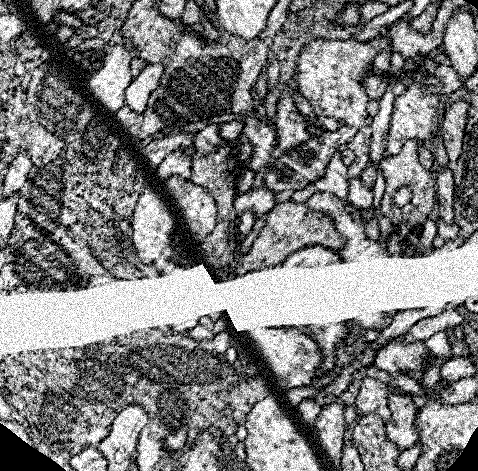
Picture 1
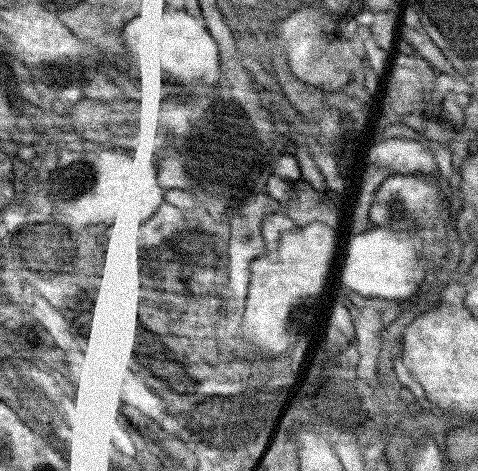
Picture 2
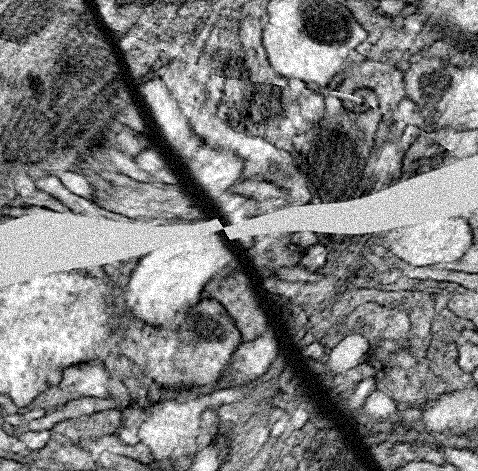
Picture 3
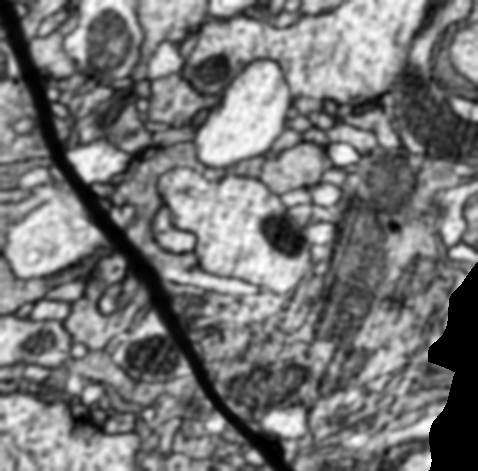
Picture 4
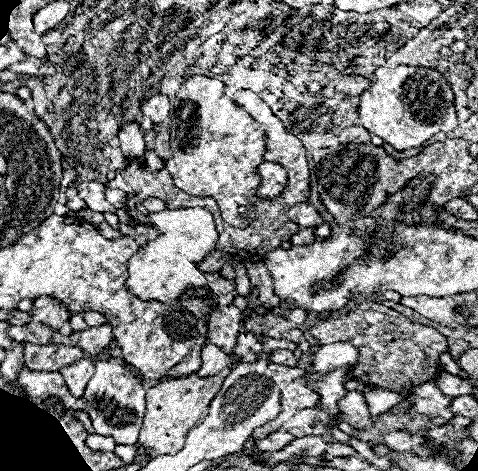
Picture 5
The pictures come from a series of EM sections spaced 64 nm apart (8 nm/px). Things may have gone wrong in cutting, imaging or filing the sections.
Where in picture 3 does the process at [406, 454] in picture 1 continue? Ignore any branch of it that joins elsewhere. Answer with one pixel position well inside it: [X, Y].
[77, 460]

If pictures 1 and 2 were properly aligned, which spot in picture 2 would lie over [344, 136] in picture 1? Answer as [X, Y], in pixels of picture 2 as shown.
[362, 95]

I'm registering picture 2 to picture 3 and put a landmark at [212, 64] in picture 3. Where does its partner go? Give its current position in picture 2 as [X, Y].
[190, 277]

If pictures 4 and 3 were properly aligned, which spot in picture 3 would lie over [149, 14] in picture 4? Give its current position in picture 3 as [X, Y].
[269, 399]

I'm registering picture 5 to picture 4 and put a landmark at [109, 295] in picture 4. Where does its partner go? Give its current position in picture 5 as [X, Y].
[429, 186]

